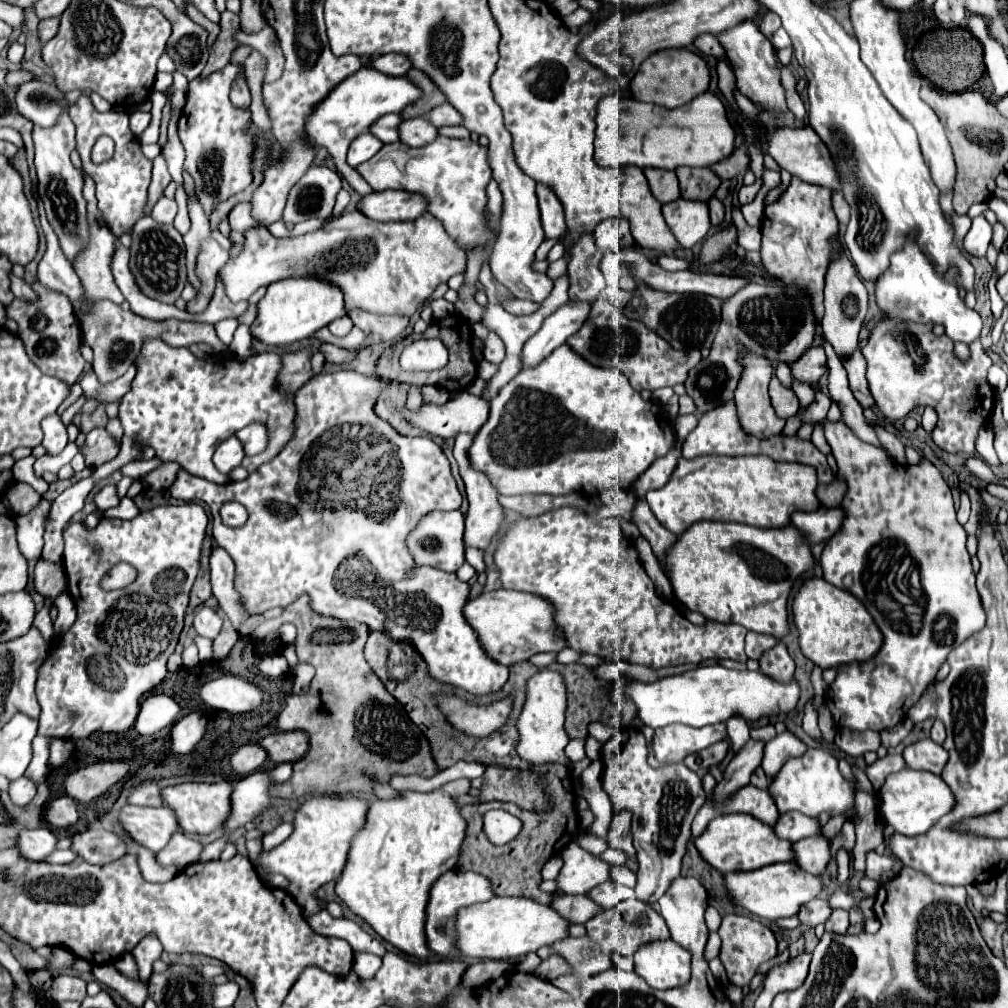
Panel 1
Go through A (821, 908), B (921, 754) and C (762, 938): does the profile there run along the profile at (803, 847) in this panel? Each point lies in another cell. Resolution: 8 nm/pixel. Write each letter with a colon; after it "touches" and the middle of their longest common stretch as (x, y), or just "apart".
A: apart
B: apart
C: apart

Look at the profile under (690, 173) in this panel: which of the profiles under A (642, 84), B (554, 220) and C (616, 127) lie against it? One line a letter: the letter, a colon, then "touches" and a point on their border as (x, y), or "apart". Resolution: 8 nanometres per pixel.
A: apart
B: apart
C: touches (693, 166)

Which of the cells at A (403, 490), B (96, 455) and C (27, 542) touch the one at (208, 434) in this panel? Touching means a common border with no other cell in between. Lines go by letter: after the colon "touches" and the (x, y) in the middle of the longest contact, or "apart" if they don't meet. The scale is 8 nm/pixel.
A: touches (285, 443)
B: touches (112, 458)
C: touches (43, 529)

